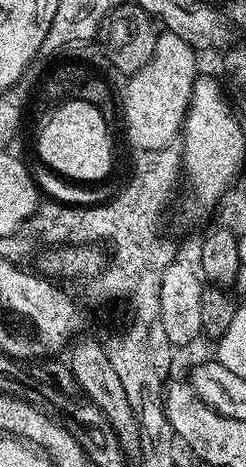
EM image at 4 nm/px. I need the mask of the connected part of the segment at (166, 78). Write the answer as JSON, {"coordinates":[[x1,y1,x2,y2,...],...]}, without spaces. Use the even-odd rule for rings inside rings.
{"coordinates":[[163,30,156,41,152,61,125,80,126,92,120,95,120,115,126,118,126,135,135,152,162,151,179,138,186,121,186,110,194,83,200,77,198,59,188,41,180,41,176,33]]}

